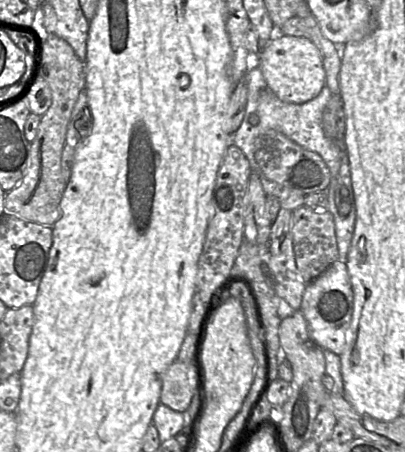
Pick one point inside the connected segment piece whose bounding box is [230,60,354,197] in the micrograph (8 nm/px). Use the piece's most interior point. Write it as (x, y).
(302, 123)

